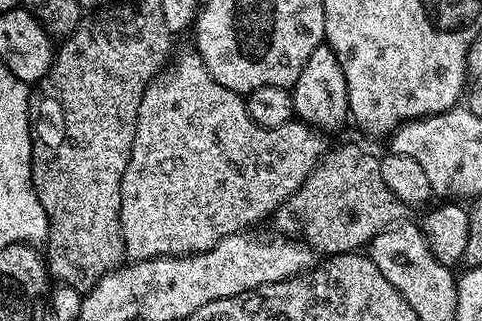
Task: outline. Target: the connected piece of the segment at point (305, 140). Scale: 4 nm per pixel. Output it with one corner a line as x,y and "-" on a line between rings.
196,50
177,52
154,75
147,89
144,90
137,114
135,141
132,142
131,157
128,158
127,169
120,181
120,225
124,239
126,256
132,261
154,259
160,255
184,255
191,252
199,253
213,248
219,241
229,235
248,230
253,223
261,220
275,207
281,206
305,183
313,168
321,162
326,150
326,136
316,127
300,121
290,121
281,127
263,127
255,122
249,113
246,100
236,91
219,85
207,71
203,59

